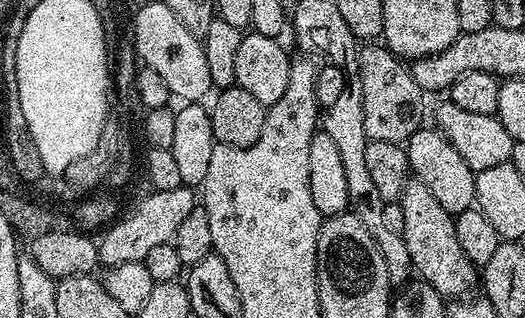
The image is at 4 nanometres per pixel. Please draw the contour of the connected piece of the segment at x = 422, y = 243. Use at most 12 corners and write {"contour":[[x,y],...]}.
{"contour":[[409,180],[400,197],[413,271],[445,300],[467,295],[478,268],[455,217]]}

